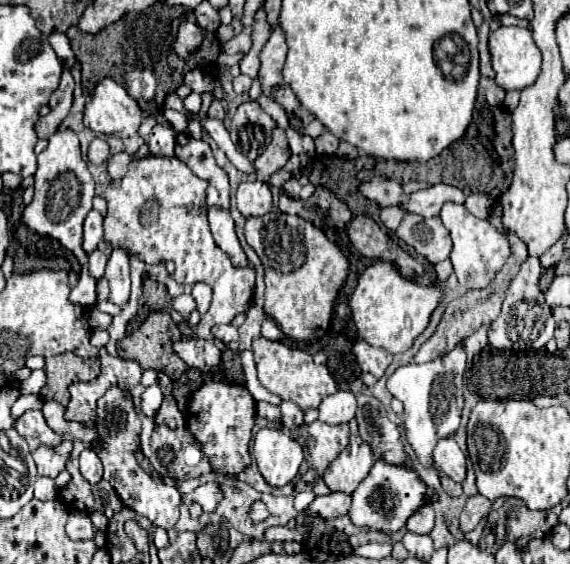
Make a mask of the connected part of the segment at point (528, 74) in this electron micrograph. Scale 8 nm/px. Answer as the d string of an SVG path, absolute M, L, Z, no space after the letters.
M499 26L495 32L489 34L489 54L491 66L495 70L495 82L503 90L523 90L525 86L533 84L541 70L541 50L533 42L531 30L521 26Z

